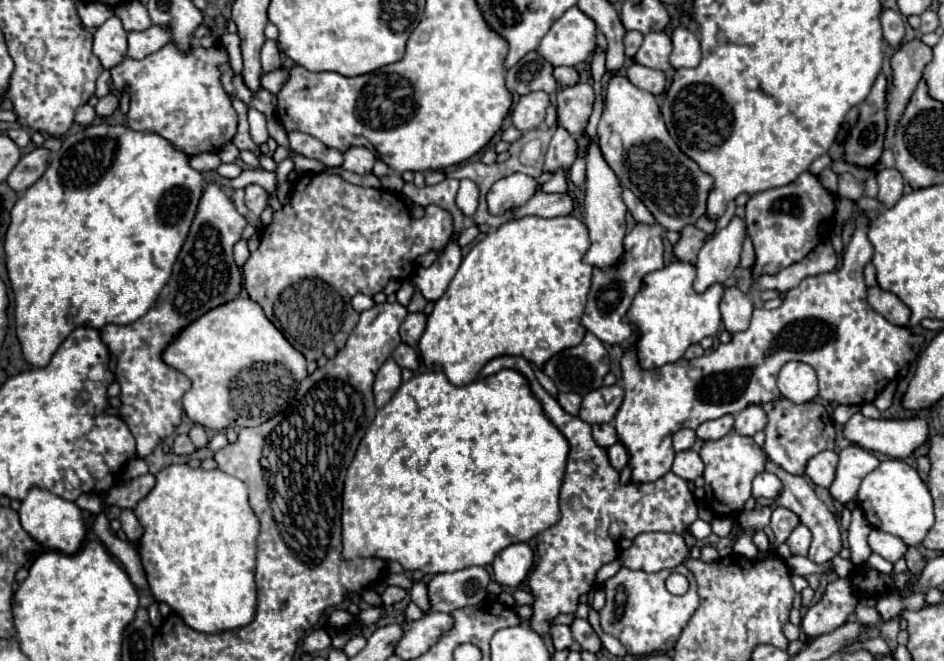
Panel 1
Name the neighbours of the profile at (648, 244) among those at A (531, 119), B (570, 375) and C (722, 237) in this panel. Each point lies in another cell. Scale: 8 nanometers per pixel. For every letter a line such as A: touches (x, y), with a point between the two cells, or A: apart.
A: apart
B: touches (596, 336)
C: apart

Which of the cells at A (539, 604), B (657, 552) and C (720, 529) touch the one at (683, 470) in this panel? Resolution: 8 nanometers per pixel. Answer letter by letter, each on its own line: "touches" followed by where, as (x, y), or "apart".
A: touches (680, 477)
B: apart
C: apart

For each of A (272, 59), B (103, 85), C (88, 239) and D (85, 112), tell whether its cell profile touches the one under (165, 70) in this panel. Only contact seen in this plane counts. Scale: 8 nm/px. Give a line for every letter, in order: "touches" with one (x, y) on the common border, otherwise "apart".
A: apart
B: touches (110, 81)
C: touches (162, 137)
D: apart

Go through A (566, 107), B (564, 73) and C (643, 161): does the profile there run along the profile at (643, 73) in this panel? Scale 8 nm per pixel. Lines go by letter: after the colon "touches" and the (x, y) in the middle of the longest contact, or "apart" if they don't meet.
A: apart
B: apart
C: touches (640, 87)

